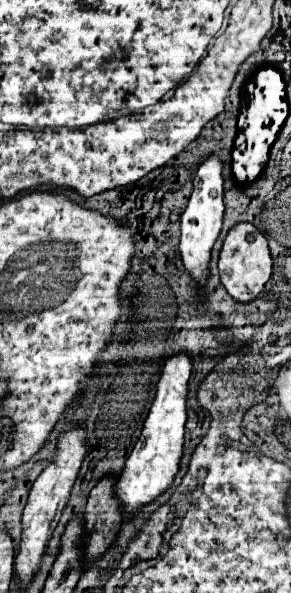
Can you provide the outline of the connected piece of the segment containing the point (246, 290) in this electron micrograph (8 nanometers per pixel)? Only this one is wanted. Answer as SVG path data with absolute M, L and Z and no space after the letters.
M236 223L228 231L224 245L220 249L218 271L220 271L222 285L236 301L244 303L244 301L258 297L264 291L264 285L272 275L272 257L268 249L268 239L252 223Z

